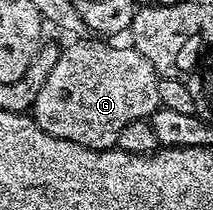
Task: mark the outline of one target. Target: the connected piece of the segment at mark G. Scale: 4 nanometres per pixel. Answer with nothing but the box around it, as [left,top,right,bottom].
[32,39,160,151]

